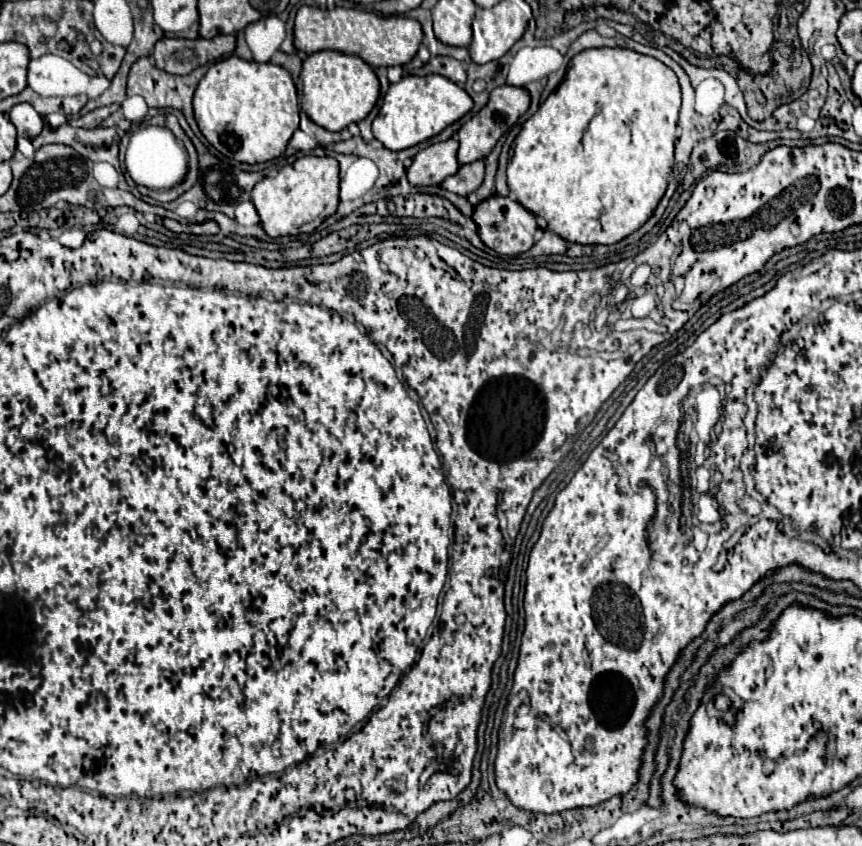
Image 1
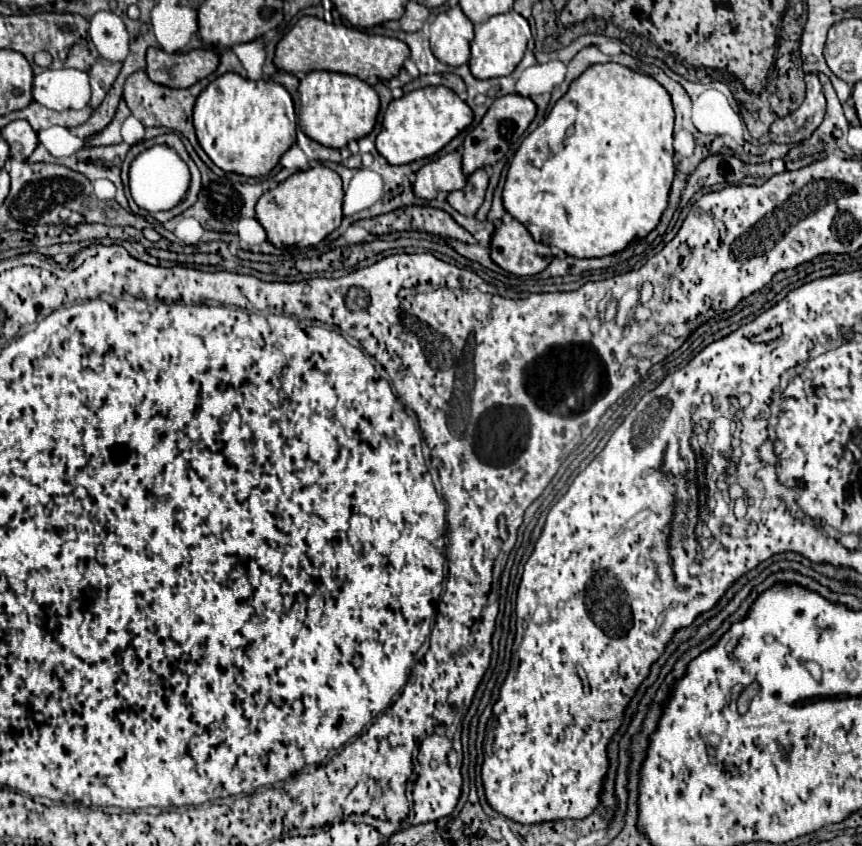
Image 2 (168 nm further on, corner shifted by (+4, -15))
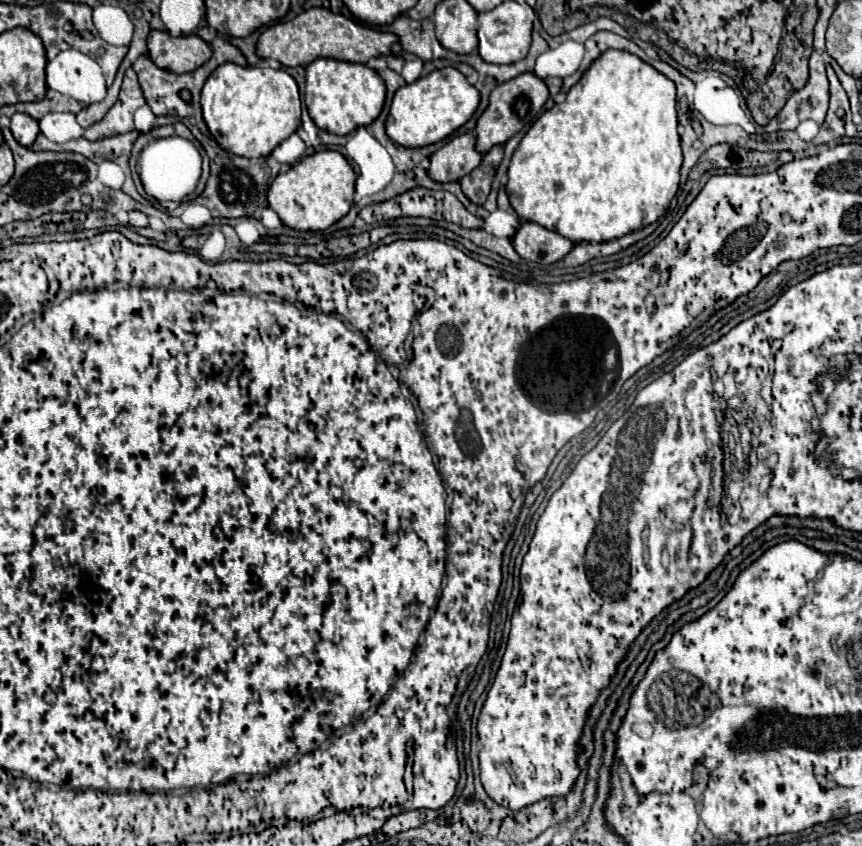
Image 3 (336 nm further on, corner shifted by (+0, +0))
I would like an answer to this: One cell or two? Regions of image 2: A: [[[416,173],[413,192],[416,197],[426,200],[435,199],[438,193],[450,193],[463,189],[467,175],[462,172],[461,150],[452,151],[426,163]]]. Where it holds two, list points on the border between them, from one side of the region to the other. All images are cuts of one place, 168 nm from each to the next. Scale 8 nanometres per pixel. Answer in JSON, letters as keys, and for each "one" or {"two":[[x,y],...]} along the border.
{"A":"one"}

